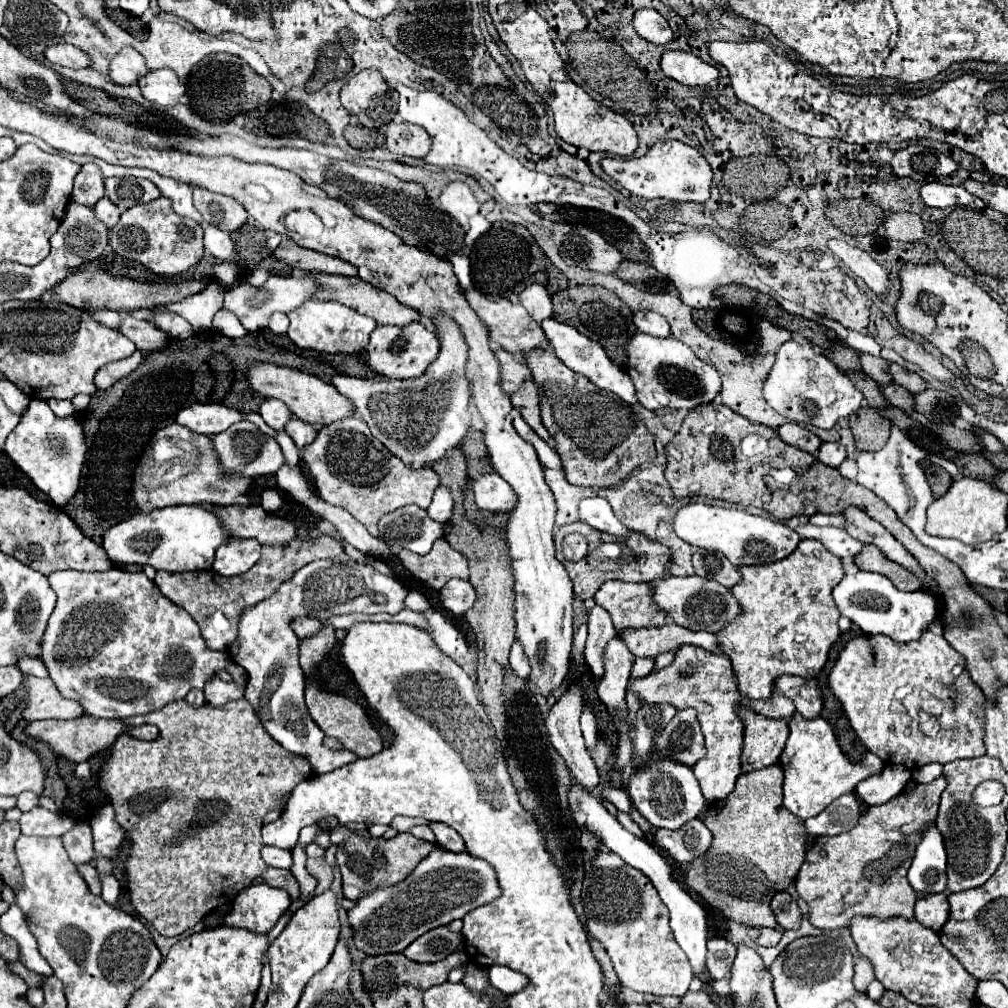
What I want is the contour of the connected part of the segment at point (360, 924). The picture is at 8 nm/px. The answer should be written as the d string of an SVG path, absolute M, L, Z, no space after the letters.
M434 850L400 886L370 892L356 902L348 912L348 920L354 928L354 944L370 956L402 952L424 932L464 918L466 912L500 898L498 894L502 894L502 890L496 872L486 860L472 858L468 852L454 854Z

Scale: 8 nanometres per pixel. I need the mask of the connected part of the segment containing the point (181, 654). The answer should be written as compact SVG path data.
M110 568L106 572L74 572L74 570L62 570L62 572L54 572L48 576L48 582L52 586L52 590L56 592L58 600L56 600L56 608L48 620L44 638L42 638L42 660L50 672L50 678L54 680L56 688L60 690L60 694L64 698L76 700L86 714L96 716L96 718L128 718L128 716L136 716L136 714L148 714L154 710L160 710L162 706L166 706L168 702L180 700L188 694L190 688L204 688L204 682L216 674L218 670L224 670L230 664L230 656L226 652L214 652L206 646L198 624L194 622L194 618L190 618L186 614L186 610L182 610L182 606L170 602L160 590L158 586L144 574L144 572L126 572L120 568Z

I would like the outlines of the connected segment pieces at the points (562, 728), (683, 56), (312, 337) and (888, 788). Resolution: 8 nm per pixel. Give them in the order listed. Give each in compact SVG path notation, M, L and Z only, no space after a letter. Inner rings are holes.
M576 678L568 688L566 692L560 696L560 700L556 700L556 704L552 706L550 714L548 714L548 720L546 720L546 728L548 728L548 734L550 734L550 742L552 746L558 750L558 754L566 760L570 772L574 774L574 778L578 782L582 782L584 786L596 786L598 784L598 770L584 746L584 738L582 738L582 732L580 732L580 714L582 714L582 708L584 708L584 688L582 688L582 680Z
M680 50L664 52L660 68L668 78L686 86L706 86L708 82L720 76L716 66L702 62L692 52L680 52Z
M310 300L302 304L298 310L292 310L288 314L290 328L288 336L298 348L326 352L326 354L352 354L358 350L364 350L368 344L370 332L378 326L374 318L362 316L358 310L338 304L338 302L324 302L324 300Z
M892 764L892 766L886 766L880 774L874 774L862 780L856 786L856 792L870 806L884 804L894 796L898 796L904 790L904 786L910 782L910 778L912 774L906 766Z

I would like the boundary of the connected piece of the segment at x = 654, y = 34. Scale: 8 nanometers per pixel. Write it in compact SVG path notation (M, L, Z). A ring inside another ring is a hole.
M640 8L632 18L634 30L652 44L666 44L672 40L672 30L660 12L654 8Z

